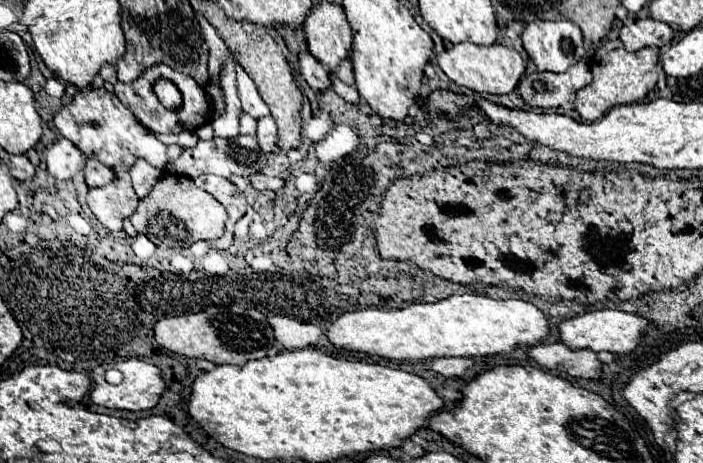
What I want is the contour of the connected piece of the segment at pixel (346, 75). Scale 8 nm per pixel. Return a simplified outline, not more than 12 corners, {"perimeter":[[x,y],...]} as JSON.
{"perimeter":[[341,62],[335,76],[353,86],[353,62]]}

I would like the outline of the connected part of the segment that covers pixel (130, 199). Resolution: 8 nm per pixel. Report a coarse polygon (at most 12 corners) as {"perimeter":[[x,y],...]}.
{"perimeter":[[127,176],[91,188],[87,206],[113,232],[139,198]]}

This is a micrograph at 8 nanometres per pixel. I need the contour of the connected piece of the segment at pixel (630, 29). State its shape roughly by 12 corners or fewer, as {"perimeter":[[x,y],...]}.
{"perimeter":[[653,18],[623,26],[619,38],[627,52],[663,48],[673,30]]}

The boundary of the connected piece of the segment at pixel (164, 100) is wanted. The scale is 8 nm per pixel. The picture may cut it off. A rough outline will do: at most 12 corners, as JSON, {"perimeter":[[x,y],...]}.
{"perimeter":[[161,78],[153,92],[165,108],[181,108],[181,92]]}

